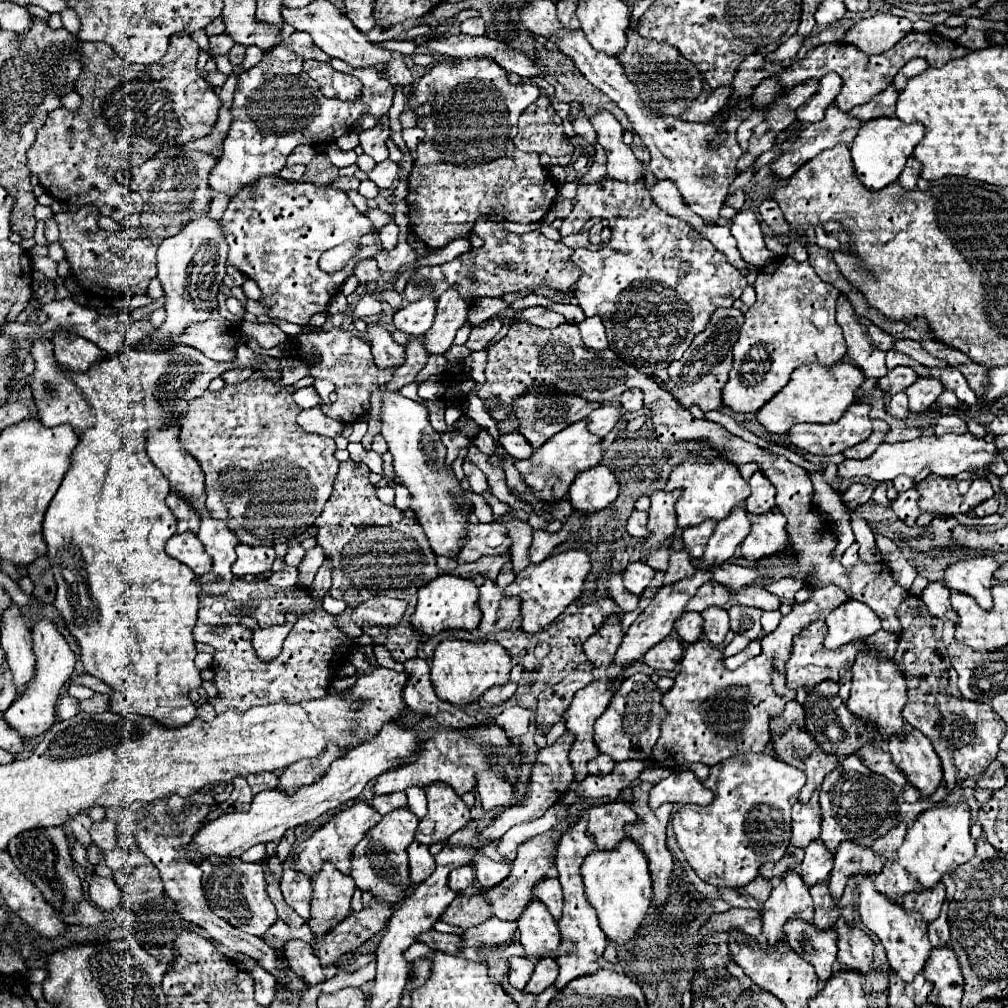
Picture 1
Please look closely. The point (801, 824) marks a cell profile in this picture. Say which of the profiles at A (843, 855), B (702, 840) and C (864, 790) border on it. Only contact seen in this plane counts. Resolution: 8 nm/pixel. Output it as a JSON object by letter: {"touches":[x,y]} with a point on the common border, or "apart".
{"A":"apart","B":{"touches":[790,828]},"C":{"touches":[820,813]}}

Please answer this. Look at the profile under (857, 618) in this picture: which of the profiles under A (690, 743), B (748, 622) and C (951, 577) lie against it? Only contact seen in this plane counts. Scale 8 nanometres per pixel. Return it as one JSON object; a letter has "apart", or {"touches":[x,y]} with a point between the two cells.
{"A":{"touches":[836,607]},"B":"apart","C":"apart"}

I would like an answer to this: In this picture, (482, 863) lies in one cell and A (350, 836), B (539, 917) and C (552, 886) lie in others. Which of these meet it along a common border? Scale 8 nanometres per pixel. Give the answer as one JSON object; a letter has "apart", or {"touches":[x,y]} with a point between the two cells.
{"A":"apart","B":"apart","C":"apart"}

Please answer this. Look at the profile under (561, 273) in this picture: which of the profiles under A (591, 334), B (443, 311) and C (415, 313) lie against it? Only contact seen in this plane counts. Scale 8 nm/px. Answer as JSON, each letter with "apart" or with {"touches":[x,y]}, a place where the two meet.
{"A":"apart","B":{"touches":[458,293]},"C":{"touches":[421,297]}}

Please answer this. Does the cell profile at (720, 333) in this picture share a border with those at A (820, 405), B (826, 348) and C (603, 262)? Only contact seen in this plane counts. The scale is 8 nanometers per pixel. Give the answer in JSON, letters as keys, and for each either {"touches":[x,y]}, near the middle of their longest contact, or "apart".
{"A":"apart","B":{"touches":[731,364]},"C":{"touches":[692,340]}}

